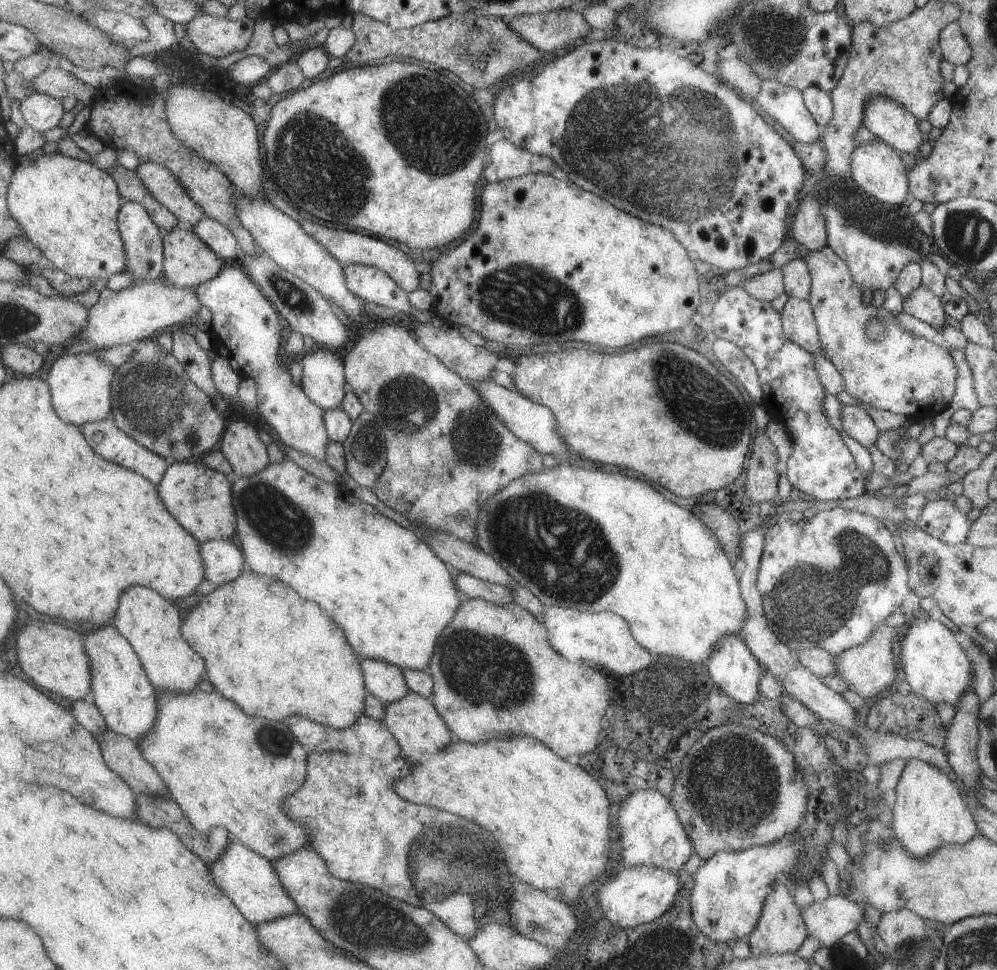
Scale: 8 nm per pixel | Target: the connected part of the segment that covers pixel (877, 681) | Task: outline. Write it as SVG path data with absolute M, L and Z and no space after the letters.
M882 623L873 630L866 642L842 651L832 659L836 676L848 684L849 690L857 693L864 700L887 692L895 680L897 668L895 668L895 654L893 654L893 638L897 632L896 628L889 628Z

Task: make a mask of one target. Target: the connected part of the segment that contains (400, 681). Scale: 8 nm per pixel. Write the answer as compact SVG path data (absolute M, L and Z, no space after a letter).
M363 658L359 662L365 673L367 690L384 703L403 700L411 691L400 666L377 658Z

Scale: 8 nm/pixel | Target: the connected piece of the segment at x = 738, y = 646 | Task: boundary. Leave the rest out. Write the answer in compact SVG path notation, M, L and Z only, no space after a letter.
M739 635L723 638L723 641L716 645L716 650L710 655L704 666L709 672L709 680L713 680L715 687L735 703L747 705L756 702L760 698L758 683L765 672L763 672L762 666L747 649Z

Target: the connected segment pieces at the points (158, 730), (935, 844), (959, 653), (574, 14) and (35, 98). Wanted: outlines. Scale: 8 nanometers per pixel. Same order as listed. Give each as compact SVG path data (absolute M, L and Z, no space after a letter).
M199 688L193 692L156 691L159 708L157 722L153 730L137 742L137 746L143 758L157 768L169 786L170 797L181 805L193 826L205 834L217 826L226 828L231 838L243 842L270 861L284 859L297 850L309 847L309 828L295 824L283 808L285 800L305 784L309 766L309 753L297 740L287 721L249 716L244 708L233 700L223 698L221 693L207 694Z
M916 759L905 762L895 786L895 795L890 828L901 848L913 858L923 859L944 845L965 845L978 834L977 826L957 788L945 774L925 762Z
M915 619L908 624L907 634L901 641L901 665L906 682L915 696L933 706L941 703L953 707L960 704L972 682L970 661L943 624L935 620Z
M561 8L561 10L551 10L545 14L523 14L523 16L515 16L513 19L507 19L507 24L527 42L531 42L537 50L541 52L558 52L570 49L577 45L579 38L583 38L589 31L593 29L583 20L580 9Z
M44 93L29 94L20 102L20 113L26 126L39 133L59 127L65 116L63 102Z

